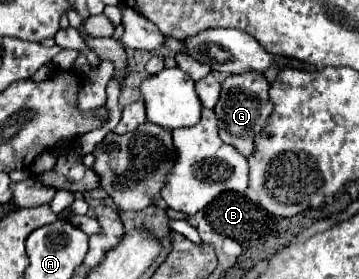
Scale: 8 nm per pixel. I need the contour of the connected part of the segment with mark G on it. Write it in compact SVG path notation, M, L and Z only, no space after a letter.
M246 72L246 74L228 76L222 84L222 94L220 94L220 100L214 108L216 118L218 118L220 140L234 146L246 158L252 156L254 138L256 138L256 134L260 134L260 130L264 128L264 124L272 112L272 102L268 100L268 88L270 86L260 72Z

